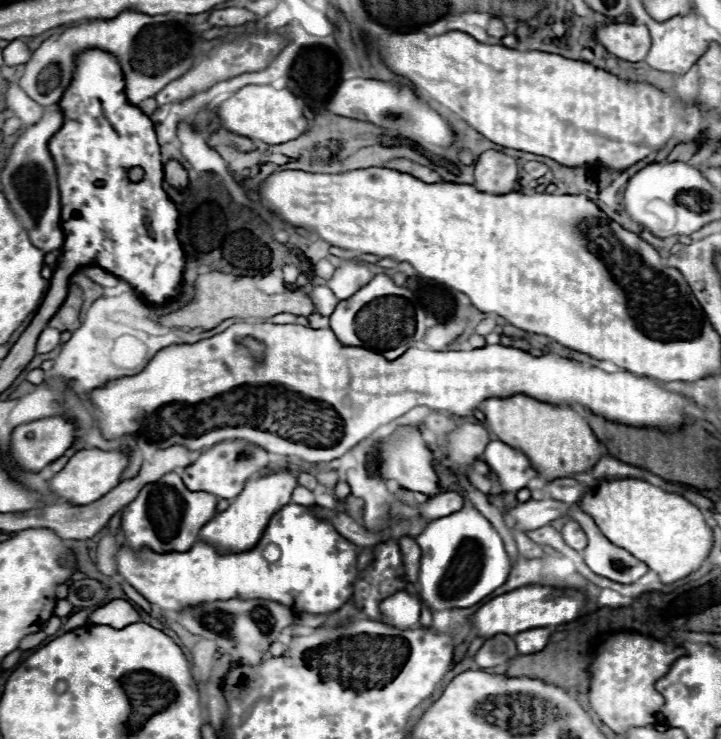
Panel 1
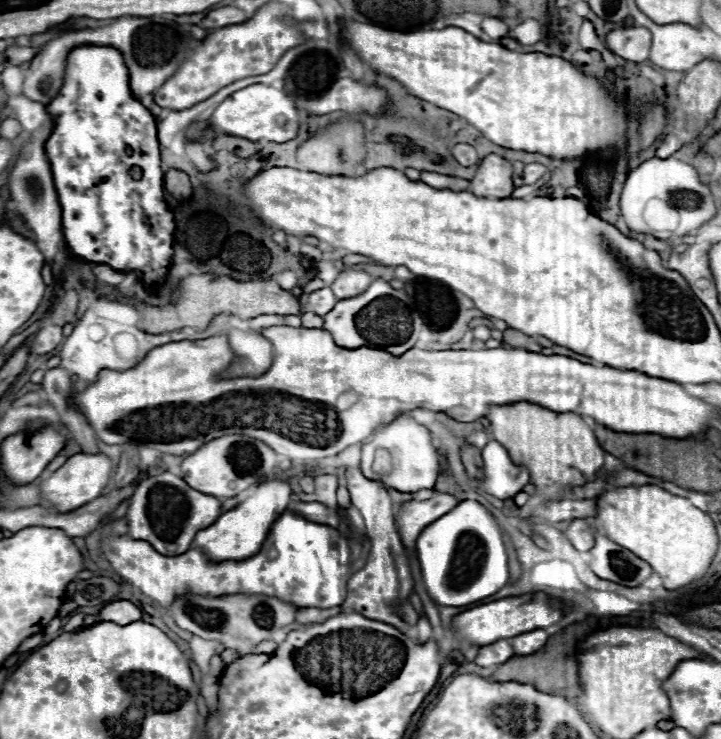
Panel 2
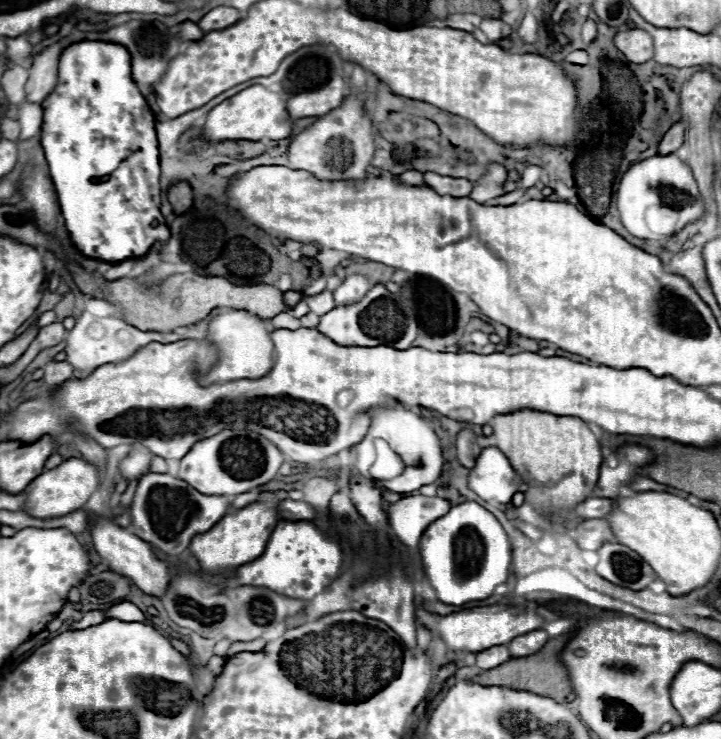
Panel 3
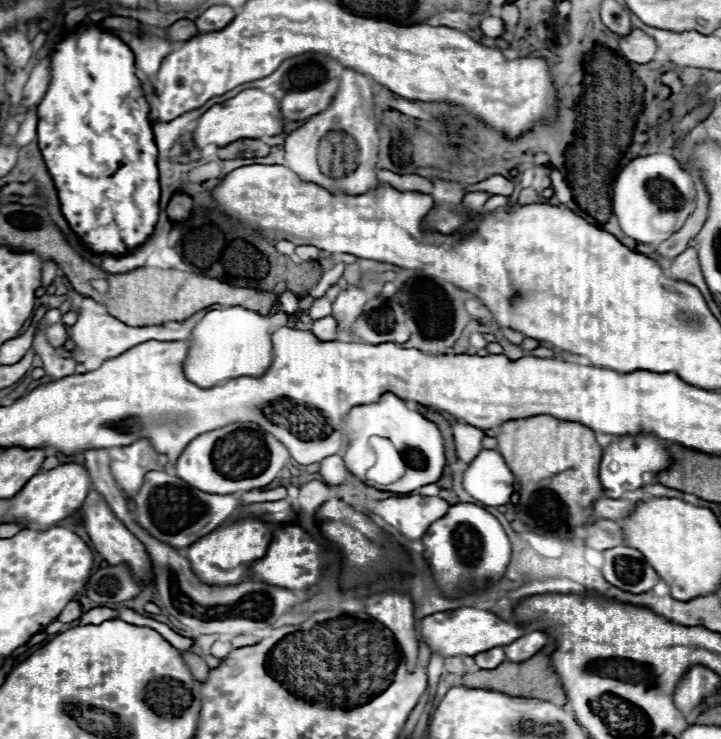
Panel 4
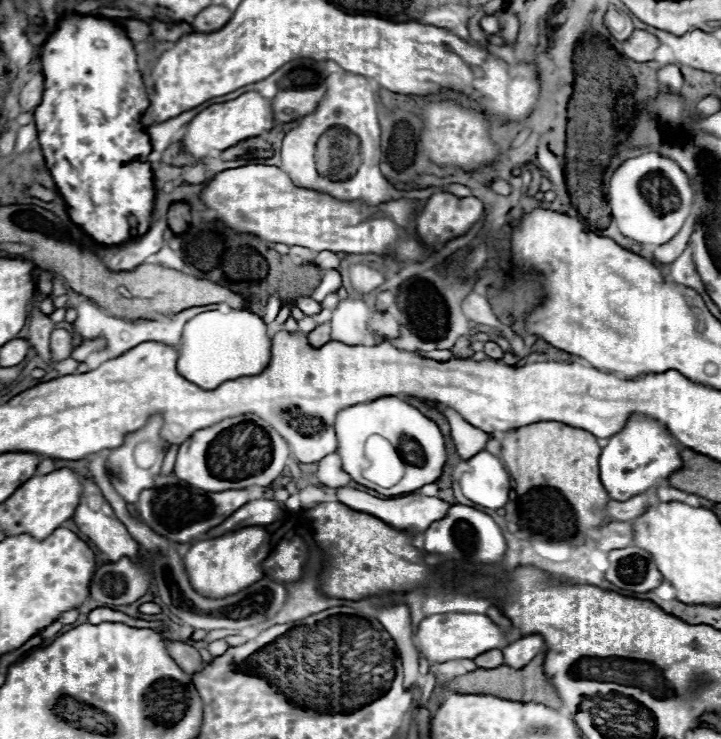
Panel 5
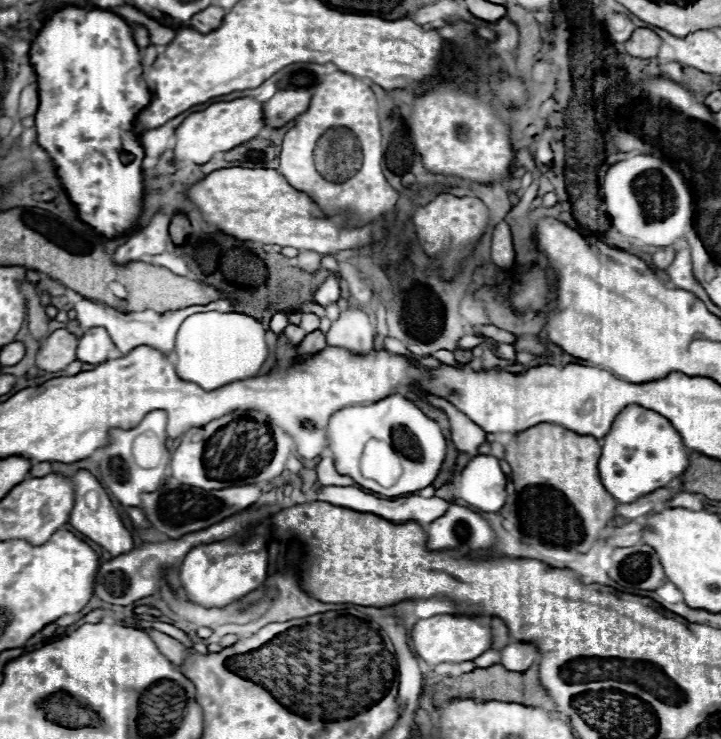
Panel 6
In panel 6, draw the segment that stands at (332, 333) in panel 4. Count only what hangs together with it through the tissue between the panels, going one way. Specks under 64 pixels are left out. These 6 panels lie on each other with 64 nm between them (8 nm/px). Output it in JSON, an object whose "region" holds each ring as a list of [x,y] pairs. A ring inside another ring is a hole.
{"region":[[[316,330],[316,332],[306,334],[306,338],[298,346],[298,352],[302,356],[312,356],[312,354],[320,352],[322,348],[326,348],[326,334],[320,332],[320,330]]]}

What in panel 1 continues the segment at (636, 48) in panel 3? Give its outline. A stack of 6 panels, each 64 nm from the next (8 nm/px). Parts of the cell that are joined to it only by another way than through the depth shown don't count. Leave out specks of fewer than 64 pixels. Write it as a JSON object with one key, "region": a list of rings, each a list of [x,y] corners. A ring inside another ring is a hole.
{"region":[[[602,24],[594,28],[594,38],[610,54],[626,60],[640,62],[648,54],[648,28],[644,24]]]}

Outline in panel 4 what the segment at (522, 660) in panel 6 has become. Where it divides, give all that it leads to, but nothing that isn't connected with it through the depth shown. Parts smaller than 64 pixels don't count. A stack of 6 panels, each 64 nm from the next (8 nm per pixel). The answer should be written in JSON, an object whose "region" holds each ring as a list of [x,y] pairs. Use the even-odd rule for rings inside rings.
{"region":[[[530,632],[518,640],[514,640],[512,644],[508,644],[506,650],[506,660],[508,662],[522,662],[528,660],[530,656],[534,656],[544,644],[548,642],[548,634],[546,632]]]}

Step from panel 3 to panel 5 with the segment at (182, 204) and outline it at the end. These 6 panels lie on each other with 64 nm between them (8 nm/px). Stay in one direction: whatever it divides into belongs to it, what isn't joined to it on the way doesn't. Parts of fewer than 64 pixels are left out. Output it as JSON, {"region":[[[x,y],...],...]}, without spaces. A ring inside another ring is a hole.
{"region":[[[172,202],[168,210],[168,224],[172,232],[182,234],[190,224],[190,204],[186,202]]]}

